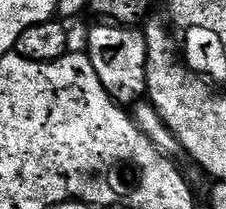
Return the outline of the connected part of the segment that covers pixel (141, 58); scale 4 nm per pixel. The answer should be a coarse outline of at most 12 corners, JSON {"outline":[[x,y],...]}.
{"outline":[[100,22],[86,55],[117,104],[147,97],[139,27]]}

